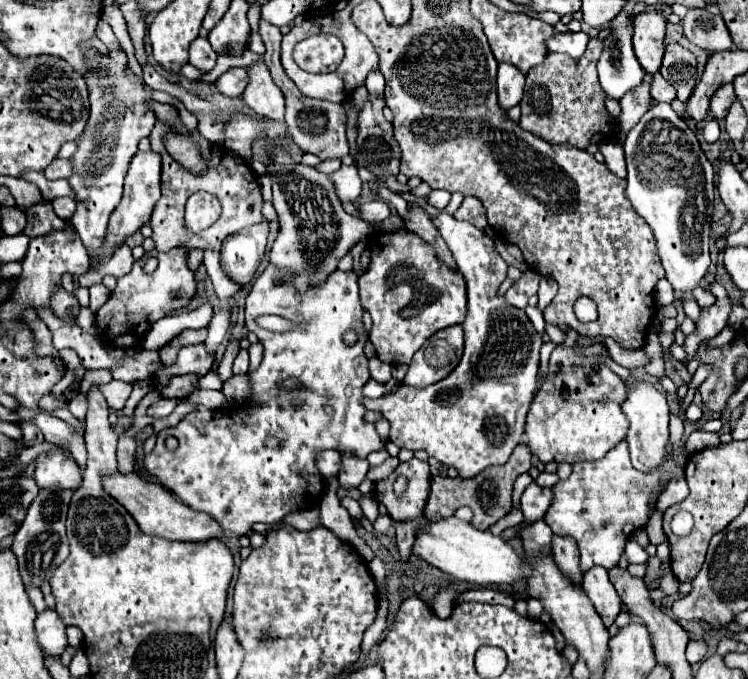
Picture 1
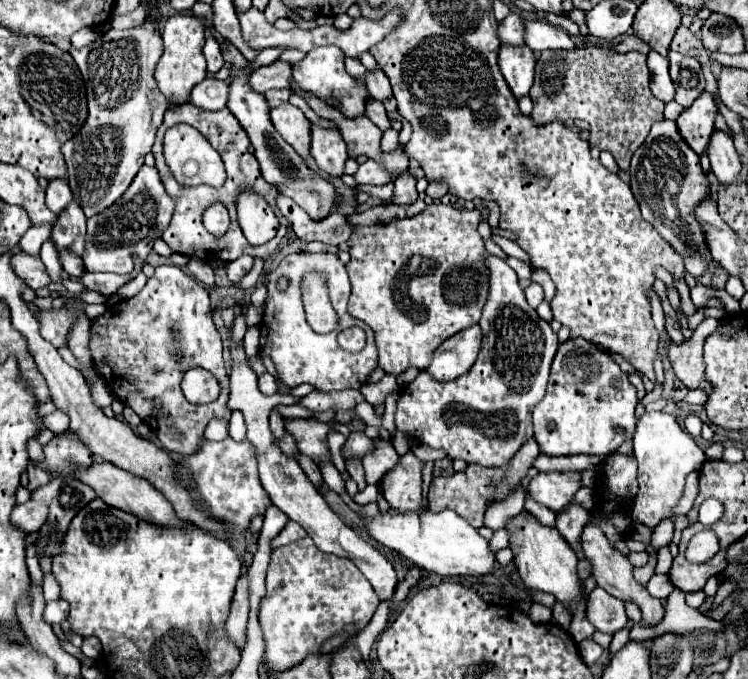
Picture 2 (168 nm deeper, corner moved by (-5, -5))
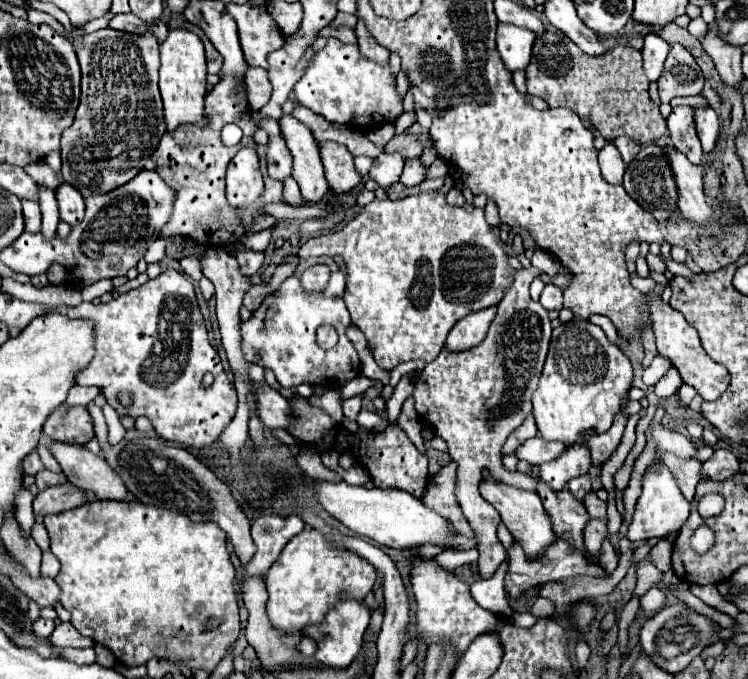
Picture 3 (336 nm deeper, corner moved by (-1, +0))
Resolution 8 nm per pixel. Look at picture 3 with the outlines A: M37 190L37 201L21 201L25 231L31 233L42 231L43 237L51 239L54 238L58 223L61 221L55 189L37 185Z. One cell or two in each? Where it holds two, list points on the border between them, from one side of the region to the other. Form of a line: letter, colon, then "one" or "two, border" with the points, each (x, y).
A: two, border (37, 201), (41, 213), (41, 230)

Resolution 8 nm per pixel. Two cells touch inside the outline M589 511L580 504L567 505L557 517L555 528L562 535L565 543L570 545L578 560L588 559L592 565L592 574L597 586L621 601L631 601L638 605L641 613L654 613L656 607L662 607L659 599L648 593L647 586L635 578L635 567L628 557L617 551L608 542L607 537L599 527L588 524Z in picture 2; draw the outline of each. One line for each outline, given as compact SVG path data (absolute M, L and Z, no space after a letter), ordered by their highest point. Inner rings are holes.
M580 504L567 505L557 517L555 528L562 535L565 543L570 545L578 560L585 559L581 546L581 536L589 523L589 511Z
M587 524L582 532L581 546L583 555L592 565L592 574L597 586L621 601L631 601L638 605L641 613L654 613L656 607L662 607L659 599L648 593L647 586L637 581L635 578L635 567L628 561L628 557L617 551L608 542L607 537L599 527Z

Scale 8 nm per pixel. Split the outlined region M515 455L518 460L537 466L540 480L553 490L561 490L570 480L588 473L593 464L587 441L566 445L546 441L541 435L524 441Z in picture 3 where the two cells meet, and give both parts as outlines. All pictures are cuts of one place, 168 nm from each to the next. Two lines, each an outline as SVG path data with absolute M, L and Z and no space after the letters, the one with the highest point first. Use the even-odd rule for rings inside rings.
M541 435L524 441L515 452L518 460L525 460L533 466L541 466L546 462L558 459L566 444L559 441L546 441Z
M588 442L566 445L558 459L538 466L539 478L553 490L561 490L570 480L588 473L591 463Z

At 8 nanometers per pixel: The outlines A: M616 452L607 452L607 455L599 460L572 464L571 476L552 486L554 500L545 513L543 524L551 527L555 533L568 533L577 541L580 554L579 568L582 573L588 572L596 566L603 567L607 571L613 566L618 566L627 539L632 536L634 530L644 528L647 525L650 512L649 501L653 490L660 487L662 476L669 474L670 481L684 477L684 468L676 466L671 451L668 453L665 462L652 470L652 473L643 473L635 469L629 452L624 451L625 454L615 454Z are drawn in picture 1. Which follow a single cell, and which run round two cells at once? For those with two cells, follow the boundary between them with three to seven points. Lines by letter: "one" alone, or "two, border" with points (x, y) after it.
A: one

